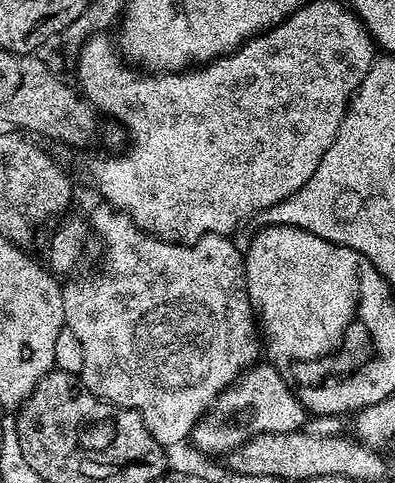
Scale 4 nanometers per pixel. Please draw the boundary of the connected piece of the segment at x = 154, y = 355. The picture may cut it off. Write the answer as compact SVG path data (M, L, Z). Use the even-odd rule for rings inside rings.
M102 207L89 216L89 228L94 235L95 232L99 235L99 240L103 243L103 276L95 276L92 280L71 280L62 285L63 323L66 328L73 330L73 334L77 334L85 353L81 379L94 396L102 396L104 400L109 400L121 408L134 408L157 443L164 446L179 444L190 437L191 427L202 418L211 403L260 359L261 336L257 331L257 321L247 293L247 275L243 265L245 256L235 245L234 239L225 236L203 236L191 244L171 244L168 240L158 240L148 232L140 230L118 208Z

